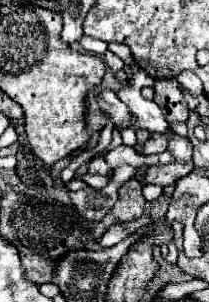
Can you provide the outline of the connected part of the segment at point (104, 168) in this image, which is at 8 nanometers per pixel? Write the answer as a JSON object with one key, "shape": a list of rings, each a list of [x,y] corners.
{"shape":[[[97,155],[89,161],[89,169],[91,169],[91,175],[109,175],[111,169],[109,165],[105,163],[105,157],[103,155]]]}

